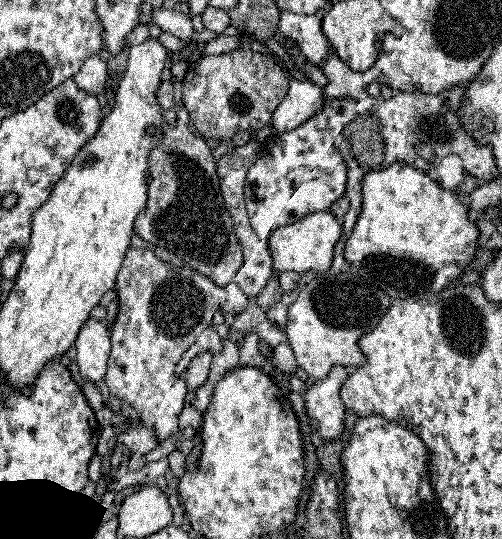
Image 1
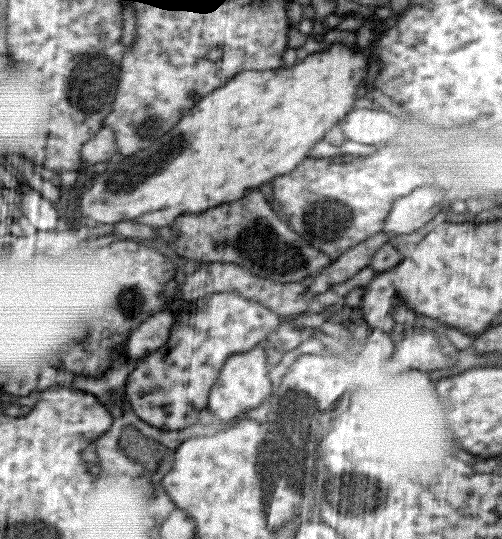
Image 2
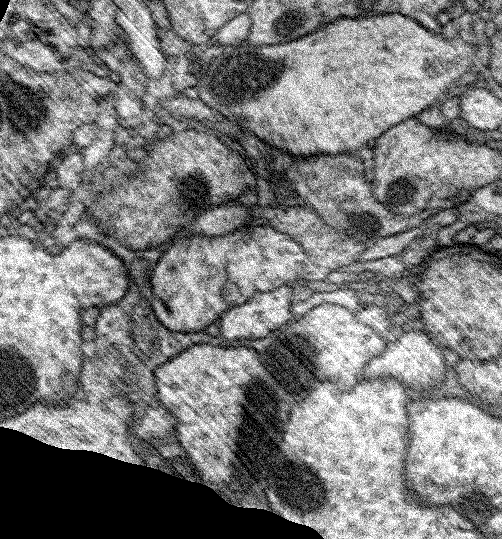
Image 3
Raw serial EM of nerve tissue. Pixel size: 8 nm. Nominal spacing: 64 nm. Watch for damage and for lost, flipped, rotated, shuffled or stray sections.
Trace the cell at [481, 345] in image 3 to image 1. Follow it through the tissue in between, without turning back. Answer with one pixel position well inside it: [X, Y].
[252, 466]

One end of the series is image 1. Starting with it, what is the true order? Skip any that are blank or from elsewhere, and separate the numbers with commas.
1, 2, 3

